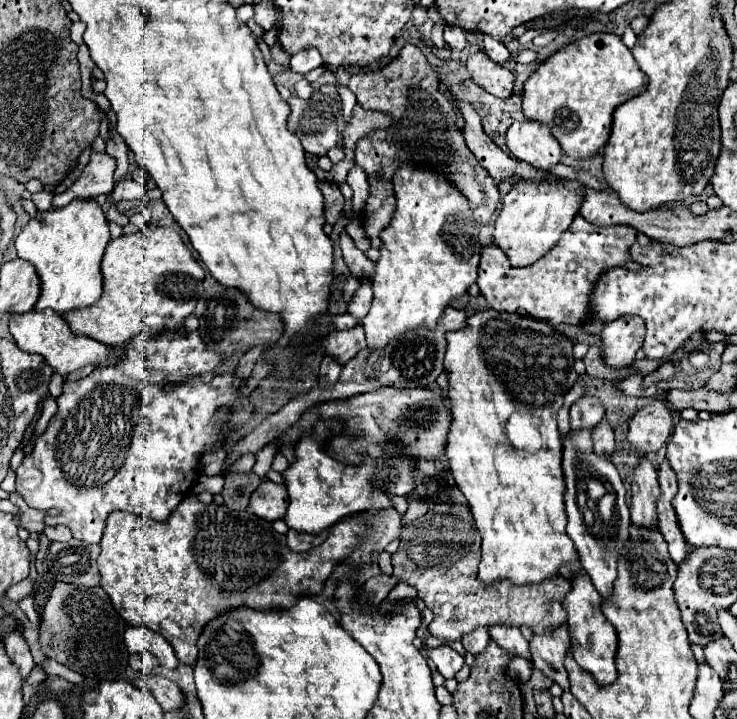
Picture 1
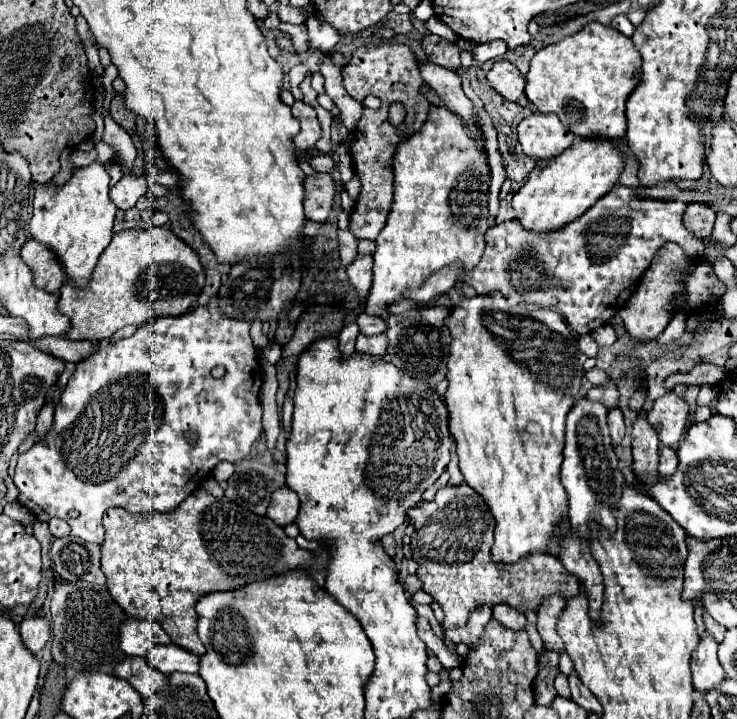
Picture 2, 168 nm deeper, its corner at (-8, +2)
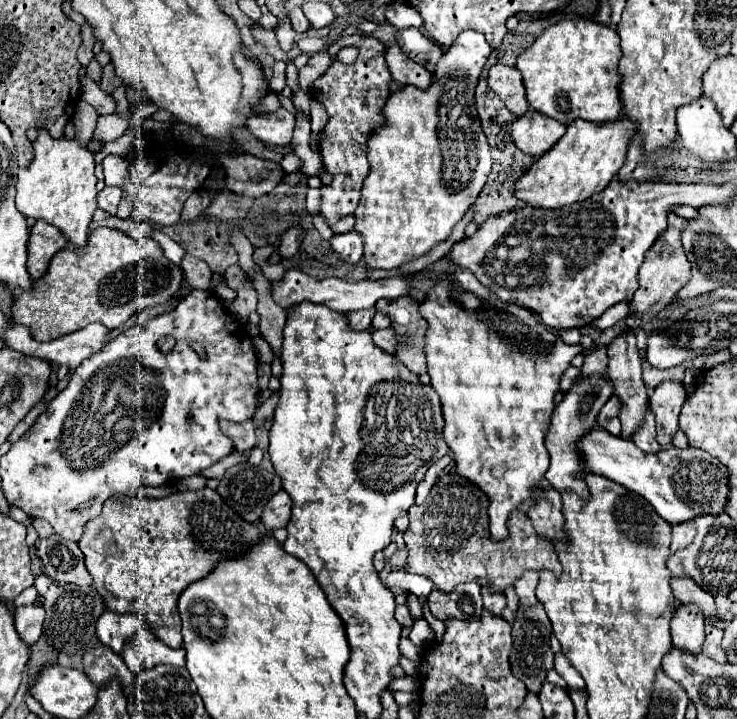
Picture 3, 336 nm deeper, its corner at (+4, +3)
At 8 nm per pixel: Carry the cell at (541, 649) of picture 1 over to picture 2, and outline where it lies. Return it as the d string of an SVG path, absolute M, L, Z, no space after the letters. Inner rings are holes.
M550 594L546 598L542 598L542 604L536 610L538 622L536 628L542 636L542 642L546 648L552 648L554 652L562 652L564 644L562 638L556 632L556 624L558 624L558 614L564 608L564 598L558 594Z

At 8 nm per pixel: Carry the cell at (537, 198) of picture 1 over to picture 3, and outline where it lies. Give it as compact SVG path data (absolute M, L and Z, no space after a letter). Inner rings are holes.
M576 119L568 125L560 141L546 151L532 167L516 181L514 195L526 207L540 209L560 209L576 201L588 199L600 193L620 171L626 159L626 149L630 137L636 133L636 125L630 119L618 119L616 123L584 123Z

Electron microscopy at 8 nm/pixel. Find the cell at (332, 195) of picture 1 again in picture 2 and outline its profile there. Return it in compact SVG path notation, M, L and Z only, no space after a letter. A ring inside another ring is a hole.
M310 174L304 176L304 212L308 220L326 222L332 214L332 204L338 190L330 174Z

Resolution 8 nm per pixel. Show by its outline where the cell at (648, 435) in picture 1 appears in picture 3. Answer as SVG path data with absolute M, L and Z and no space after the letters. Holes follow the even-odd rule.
M664 381L660 383L652 397L648 399L648 409L656 417L658 429L658 443L662 447L672 443L674 433L678 431L678 415L686 401L686 389L678 381Z

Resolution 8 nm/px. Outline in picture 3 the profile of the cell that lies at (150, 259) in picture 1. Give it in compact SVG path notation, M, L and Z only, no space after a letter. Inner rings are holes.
M98 227L90 233L84 251L62 249L48 267L48 273L34 281L30 293L16 291L12 317L30 327L34 339L52 341L74 333L88 323L102 323L108 329L120 327L144 307L156 307L178 295L184 273L166 259L154 239L134 239L118 229Z

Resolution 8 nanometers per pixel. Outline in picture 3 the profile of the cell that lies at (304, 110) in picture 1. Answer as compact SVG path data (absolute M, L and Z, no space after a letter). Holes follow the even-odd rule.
M284 107L268 115L248 119L250 133L268 145L290 145L294 127L296 117Z

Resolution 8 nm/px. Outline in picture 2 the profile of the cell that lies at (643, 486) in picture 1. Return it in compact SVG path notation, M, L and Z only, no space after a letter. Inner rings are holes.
M638 414L632 428L634 472L642 484L652 484L658 476L658 434L648 424L646 414Z

